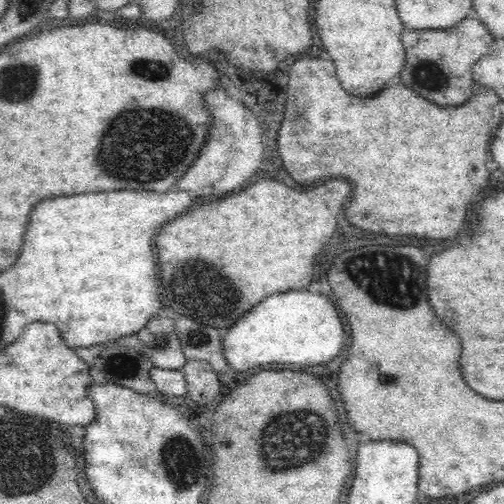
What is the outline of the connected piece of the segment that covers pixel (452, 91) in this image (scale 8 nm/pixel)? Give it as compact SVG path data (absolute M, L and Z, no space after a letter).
M464 18L452 28L440 30L406 30L402 42L406 48L406 64L400 72L402 84L416 90L422 98L443 107L464 104L472 90L472 64L491 51L495 37L480 19Z

